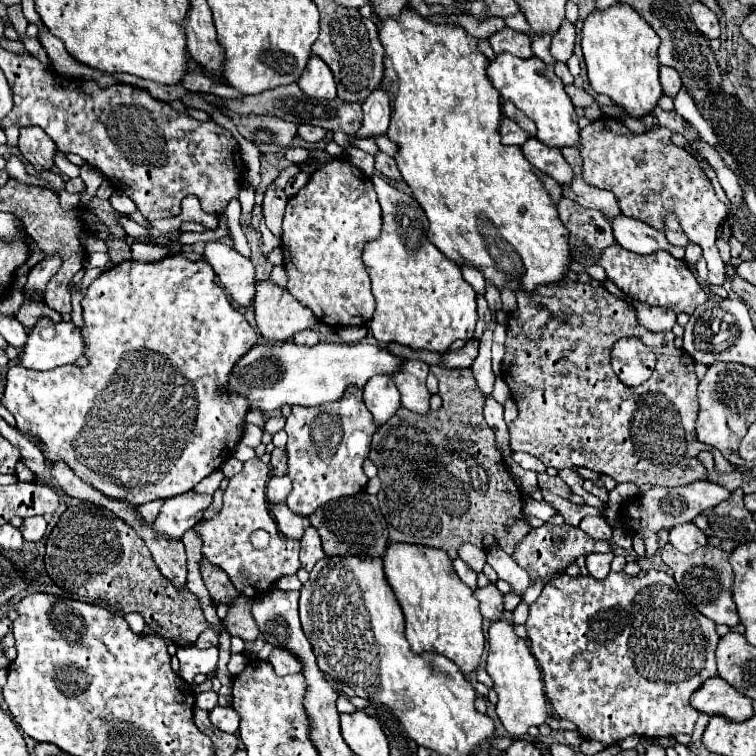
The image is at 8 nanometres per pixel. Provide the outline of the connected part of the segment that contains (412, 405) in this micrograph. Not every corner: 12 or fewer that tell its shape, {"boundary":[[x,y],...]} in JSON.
{"boundary":[[401,360],[393,382],[401,404],[413,412],[429,410],[421,360]]}

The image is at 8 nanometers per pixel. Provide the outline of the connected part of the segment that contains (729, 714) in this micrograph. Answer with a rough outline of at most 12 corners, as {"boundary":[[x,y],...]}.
{"boundary":[[719,676],[705,680],[691,704],[735,722],[753,716],[751,698]]}

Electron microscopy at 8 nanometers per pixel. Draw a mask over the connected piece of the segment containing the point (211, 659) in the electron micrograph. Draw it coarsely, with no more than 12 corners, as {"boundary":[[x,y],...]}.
{"boundary":[[177,648],[179,676],[193,682],[195,674],[217,670],[219,648]]}

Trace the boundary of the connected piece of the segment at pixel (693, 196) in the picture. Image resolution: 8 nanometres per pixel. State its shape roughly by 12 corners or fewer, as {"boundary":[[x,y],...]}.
{"boundary":[[655,126],[581,130],[583,178],[665,232],[675,214],[723,284],[727,208],[697,160]]}

